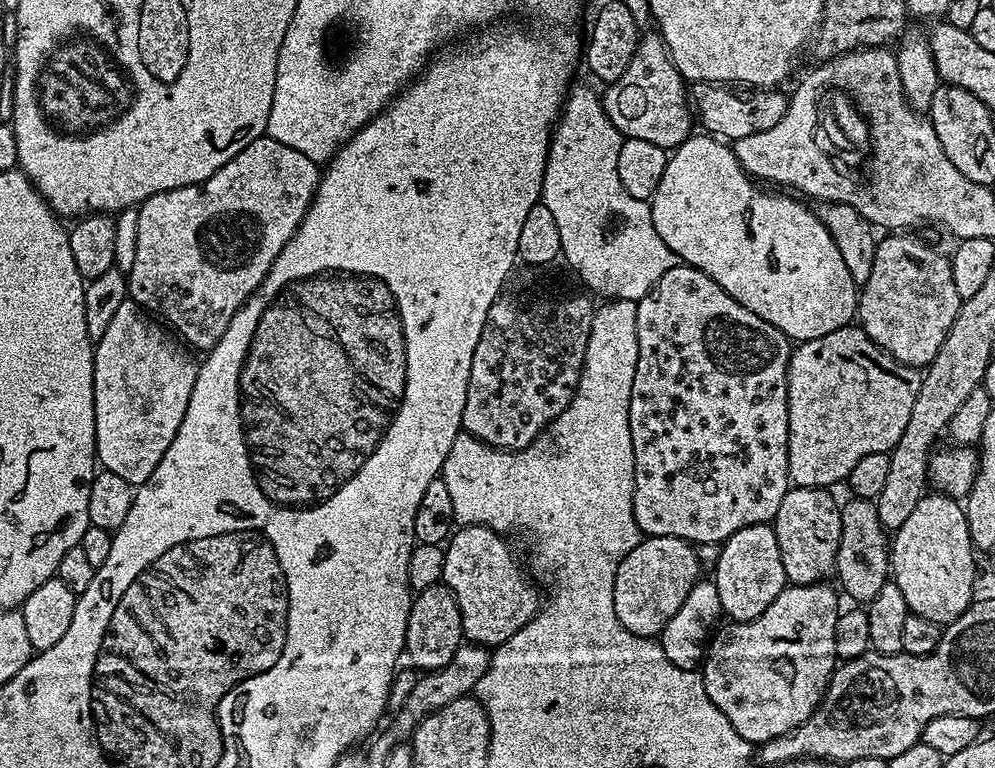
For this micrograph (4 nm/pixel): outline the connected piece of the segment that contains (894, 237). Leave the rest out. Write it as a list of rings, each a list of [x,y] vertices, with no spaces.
[[[888,234],[876,245],[874,270],[858,292],[858,324],[883,352],[888,352],[900,364],[908,364],[917,370],[927,369],[928,363],[942,350],[954,318],[962,303],[958,289],[954,287],[952,261],[924,240],[908,234]]]

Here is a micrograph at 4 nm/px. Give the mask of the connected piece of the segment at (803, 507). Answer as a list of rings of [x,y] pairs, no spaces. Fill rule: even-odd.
[[[789,487],[782,506],[778,506],[772,529],[778,538],[778,554],[782,554],[782,570],[786,570],[788,584],[818,584],[827,581],[835,573],[838,558],[838,542],[842,538],[842,518],[840,504],[832,497],[833,493],[826,488]]]

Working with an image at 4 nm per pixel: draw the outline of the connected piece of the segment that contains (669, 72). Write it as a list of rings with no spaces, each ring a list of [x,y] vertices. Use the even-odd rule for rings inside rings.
[[[648,30],[641,35],[640,44],[634,50],[634,58],[630,58],[630,66],[626,66],[622,78],[603,90],[604,109],[621,136],[642,138],[646,142],[654,142],[654,146],[675,150],[683,140],[693,135],[694,116],[690,111],[686,81],[672,65],[659,31]]]

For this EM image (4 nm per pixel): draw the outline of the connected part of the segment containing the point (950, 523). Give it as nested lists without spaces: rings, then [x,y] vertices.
[[[925,494],[890,540],[890,580],[902,590],[909,613],[941,626],[954,623],[974,599],[976,556],[965,505],[953,496]]]

